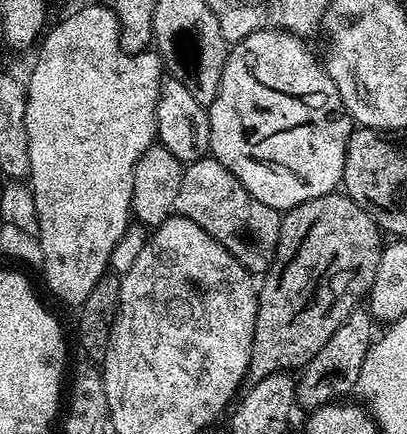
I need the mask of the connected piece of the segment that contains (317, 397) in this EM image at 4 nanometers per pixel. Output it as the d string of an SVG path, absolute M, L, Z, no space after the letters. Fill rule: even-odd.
M356 308L351 315L329 336L325 348L309 360L309 364L303 367L295 384L295 400L300 407L304 406L307 412L319 409L320 406L330 406L338 403L347 393L355 390L357 380L361 376L361 364L365 364L365 356L369 352L373 341L373 319L366 309Z

